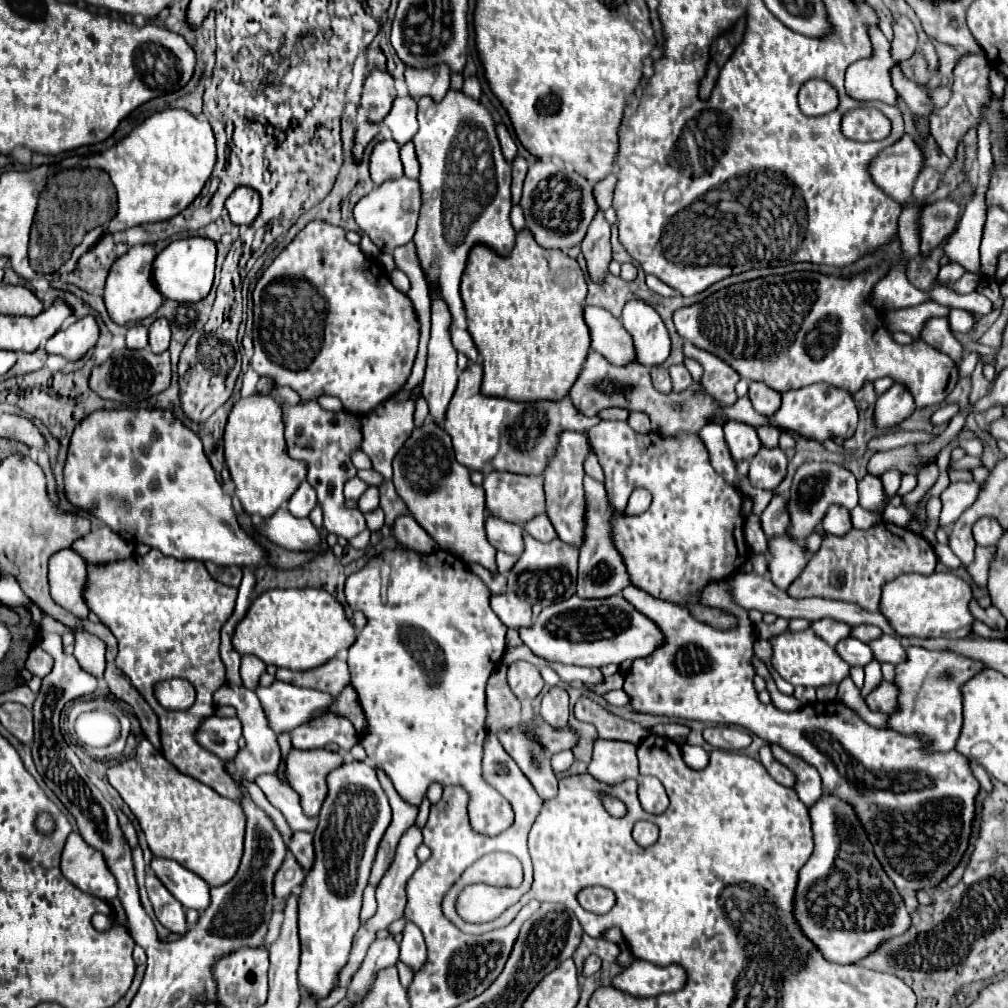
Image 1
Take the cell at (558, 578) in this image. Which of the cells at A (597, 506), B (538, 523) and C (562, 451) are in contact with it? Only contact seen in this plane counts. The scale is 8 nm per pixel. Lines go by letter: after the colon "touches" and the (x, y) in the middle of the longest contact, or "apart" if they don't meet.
A: touches (576, 570)
B: touches (538, 539)
C: touches (567, 542)

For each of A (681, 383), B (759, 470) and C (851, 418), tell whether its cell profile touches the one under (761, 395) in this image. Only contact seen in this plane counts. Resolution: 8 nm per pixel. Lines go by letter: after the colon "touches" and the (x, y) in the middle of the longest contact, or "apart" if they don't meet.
A: apart
B: apart
C: touches (779, 405)

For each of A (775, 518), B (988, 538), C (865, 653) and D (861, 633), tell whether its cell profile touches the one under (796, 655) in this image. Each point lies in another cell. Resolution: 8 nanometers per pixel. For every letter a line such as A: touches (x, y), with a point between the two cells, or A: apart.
A: apart
B: apart
C: touches (841, 657)
D: apart

